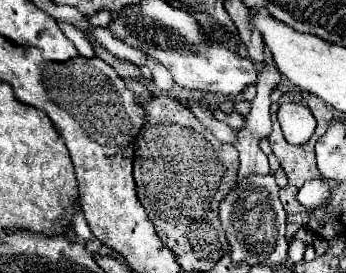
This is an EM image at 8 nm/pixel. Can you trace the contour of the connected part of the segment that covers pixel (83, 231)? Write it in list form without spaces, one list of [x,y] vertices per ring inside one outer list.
[[[74,206],[74,220],[72,220],[72,228],[74,228],[74,232],[76,232],[76,236],[80,238],[80,240],[90,240],[92,238],[92,232],[90,232],[90,228],[88,228],[88,224],[86,224],[86,220],[84,220],[84,214],[80,212],[80,208],[78,206]]]

